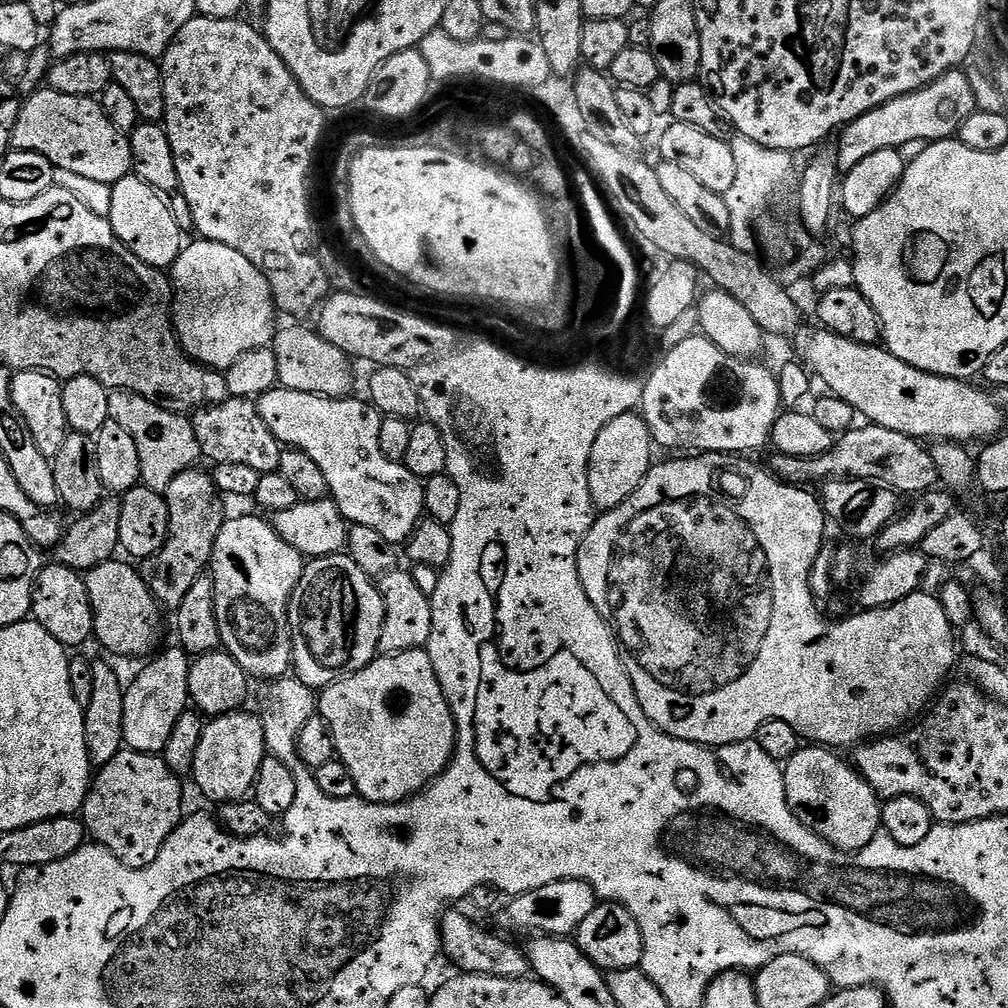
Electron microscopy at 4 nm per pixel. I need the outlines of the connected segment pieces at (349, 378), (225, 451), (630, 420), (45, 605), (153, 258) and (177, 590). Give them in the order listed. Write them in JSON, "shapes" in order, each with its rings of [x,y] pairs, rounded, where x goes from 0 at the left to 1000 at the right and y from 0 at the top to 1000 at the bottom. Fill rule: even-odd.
{"shapes":[[[[282,325],[275,328],[269,342],[272,355],[276,355],[276,381],[279,385],[307,389],[313,393],[326,393],[340,397],[350,392],[353,373],[349,370],[347,354],[323,338],[316,328],[306,325]]],[[[227,395],[219,401],[208,401],[189,414],[190,426],[196,435],[198,451],[211,461],[227,459],[229,461],[248,462],[256,469],[273,468],[278,463],[280,441],[272,435],[268,423],[254,405],[250,395]]],[[[630,408],[609,415],[596,427],[589,438],[589,446],[583,459],[585,490],[592,505],[602,506],[617,502],[617,498],[621,498],[621,494],[625,494],[625,490],[633,486],[633,482],[647,465],[647,444],[649,445],[649,438],[643,420],[640,419],[638,412]]],[[[63,558],[45,559],[36,570],[36,580],[32,586],[31,614],[36,615],[65,645],[79,643],[93,631],[93,605],[89,589],[85,585],[83,571],[76,564],[67,563]]],[[[129,173],[112,184],[108,214],[114,234],[135,255],[151,266],[160,268],[168,267],[174,262],[183,247],[181,228],[164,198],[166,197],[155,187]]],[[[191,462],[177,470],[177,474],[173,474],[173,478],[169,478],[167,485],[162,488],[168,508],[167,533],[163,543],[141,563],[143,576],[151,586],[151,592],[156,599],[168,605],[178,603],[188,581],[192,581],[197,571],[203,570],[210,555],[212,538],[224,515],[220,489],[214,483],[211,473],[196,465]]]]}

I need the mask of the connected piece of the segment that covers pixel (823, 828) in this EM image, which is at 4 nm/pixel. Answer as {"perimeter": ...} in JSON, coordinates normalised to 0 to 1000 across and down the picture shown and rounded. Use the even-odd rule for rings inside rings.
{"perimeter":[[[795,740],[777,759],[778,779],[782,799],[790,809],[790,816],[808,823],[808,827],[812,827],[820,837],[826,837],[834,846],[848,847],[874,828],[875,794],[848,761],[833,750],[836,749],[816,740]]]}

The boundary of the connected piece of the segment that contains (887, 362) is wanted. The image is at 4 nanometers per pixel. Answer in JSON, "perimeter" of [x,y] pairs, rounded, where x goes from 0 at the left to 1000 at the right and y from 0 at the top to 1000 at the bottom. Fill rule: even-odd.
{"perimeter":[[[820,327],[806,329],[794,341],[793,356],[832,397],[843,399],[861,421],[899,431],[914,438],[983,438],[997,428],[993,402],[963,380],[911,367],[868,341],[852,341]]]}

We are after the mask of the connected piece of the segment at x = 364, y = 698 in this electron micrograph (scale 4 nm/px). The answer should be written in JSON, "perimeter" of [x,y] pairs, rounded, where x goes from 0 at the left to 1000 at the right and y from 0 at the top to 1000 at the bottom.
{"perimeter":[[[421,643],[374,650],[358,667],[328,679],[316,690],[315,708],[327,720],[334,751],[347,764],[358,794],[369,798],[396,798],[404,794],[434,773],[452,745],[452,714],[435,677],[435,669],[431,669],[431,657],[427,657]]]}

